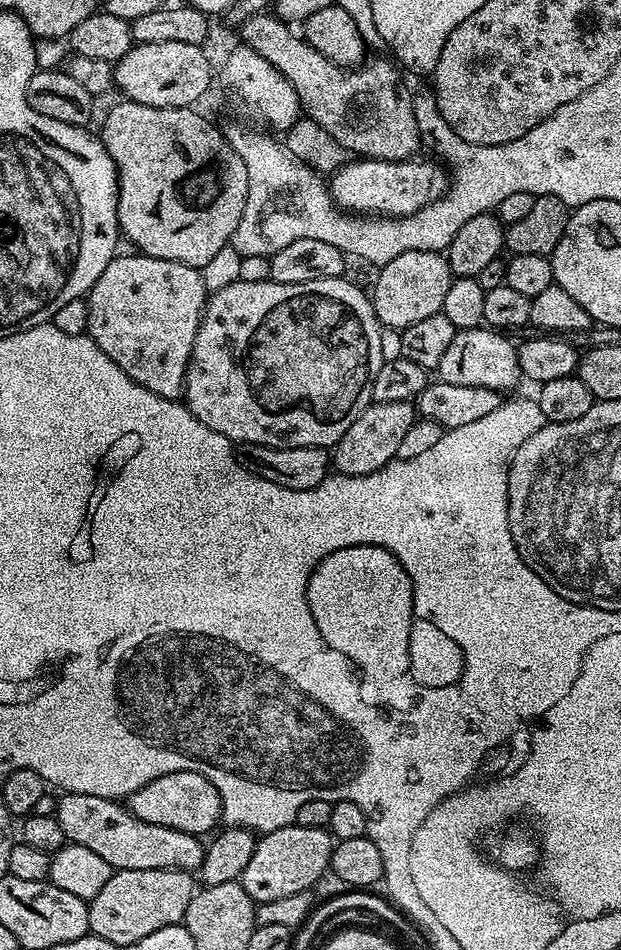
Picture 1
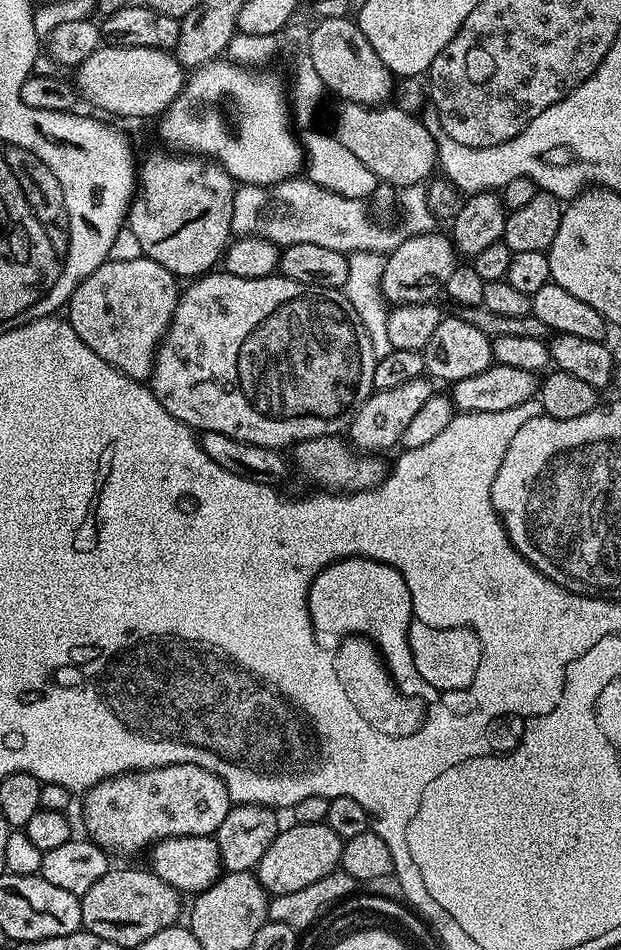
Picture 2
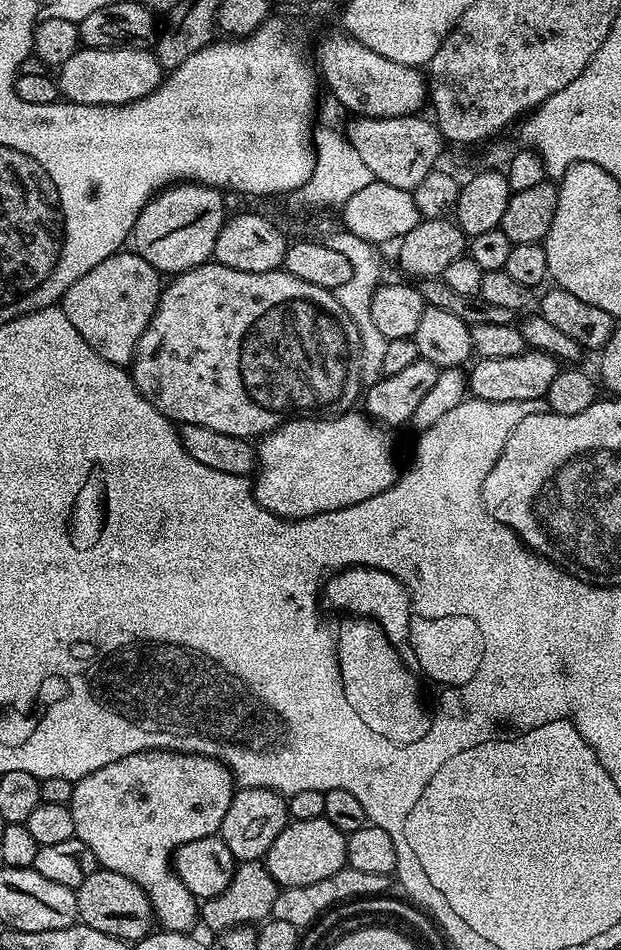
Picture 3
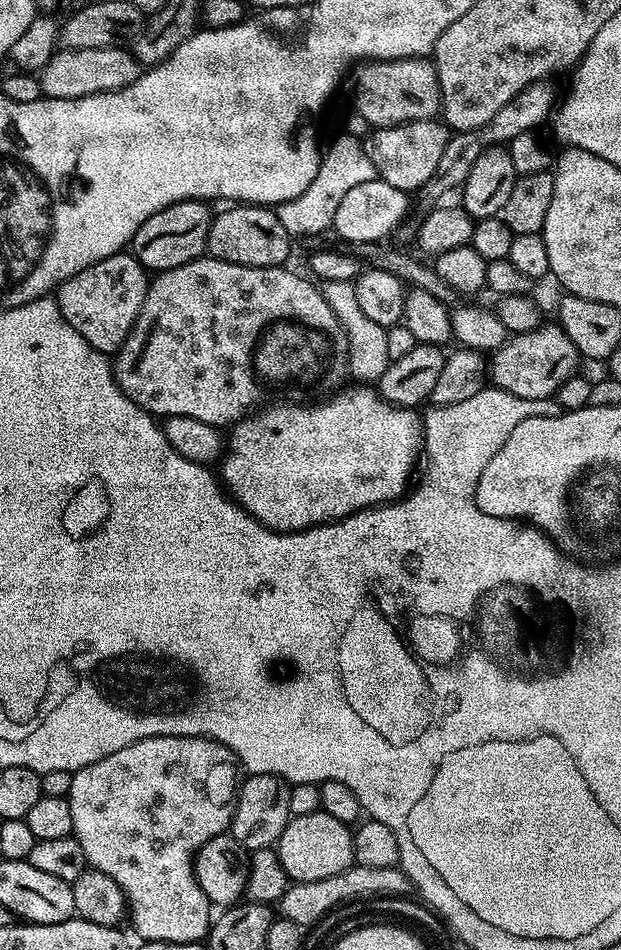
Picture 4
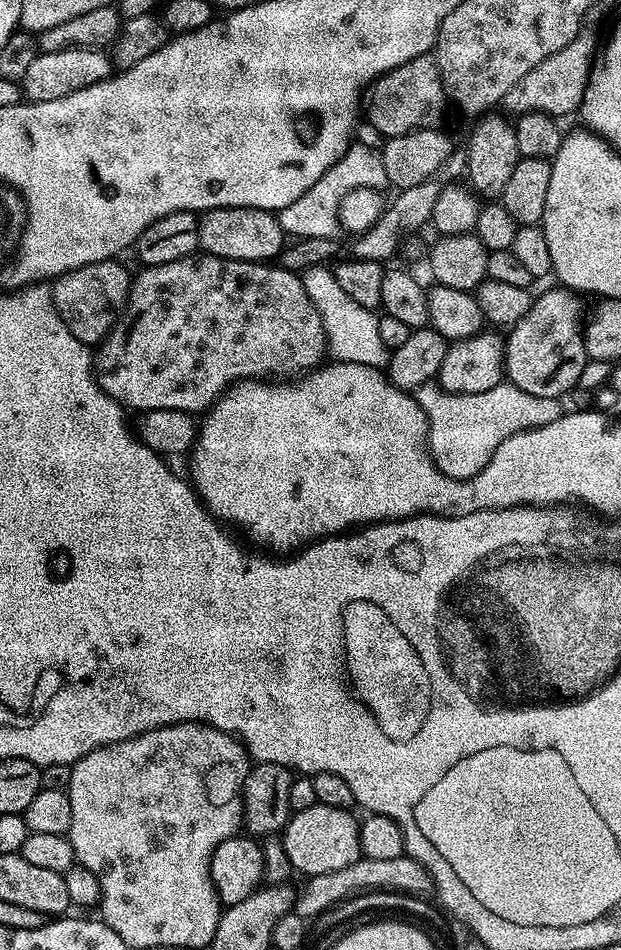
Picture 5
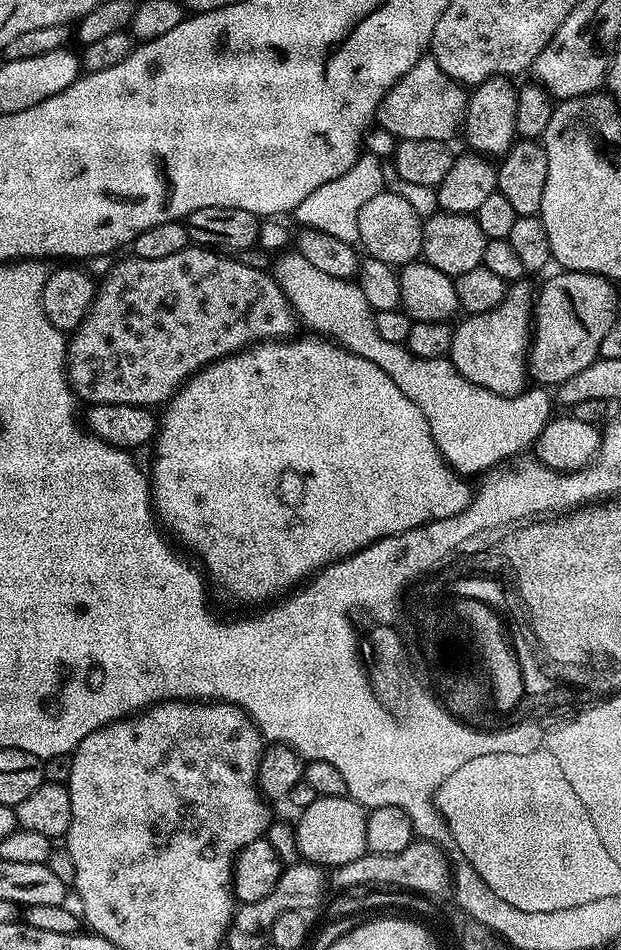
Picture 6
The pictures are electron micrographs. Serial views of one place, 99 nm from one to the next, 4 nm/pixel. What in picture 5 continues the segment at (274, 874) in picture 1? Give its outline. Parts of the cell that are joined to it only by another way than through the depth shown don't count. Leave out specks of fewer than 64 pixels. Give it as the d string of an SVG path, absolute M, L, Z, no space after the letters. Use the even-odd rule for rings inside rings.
M317 803L310 810L291 813L282 829L282 839L293 873L301 872L304 878L330 874L330 870L343 870L361 859L360 820L352 814L347 808Z

